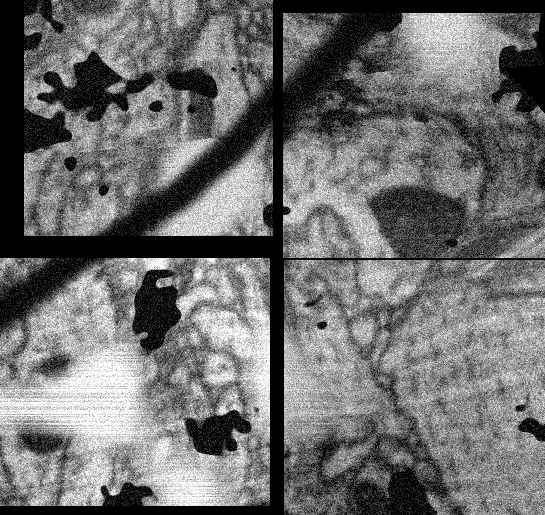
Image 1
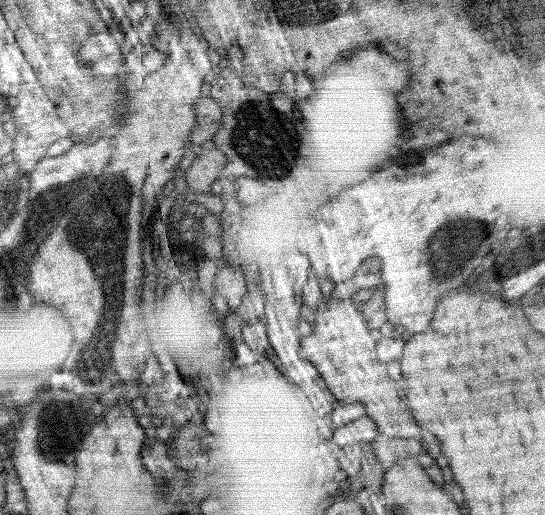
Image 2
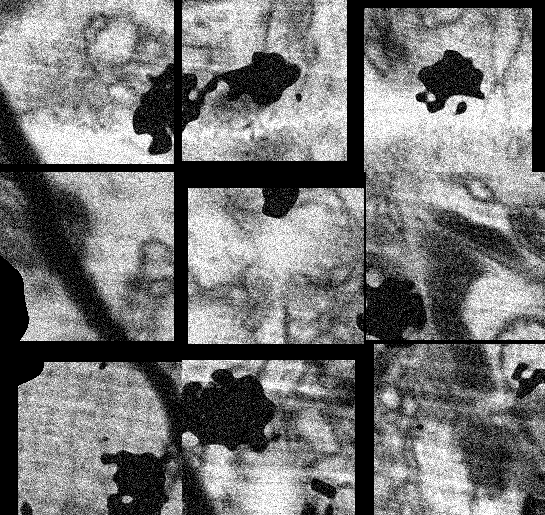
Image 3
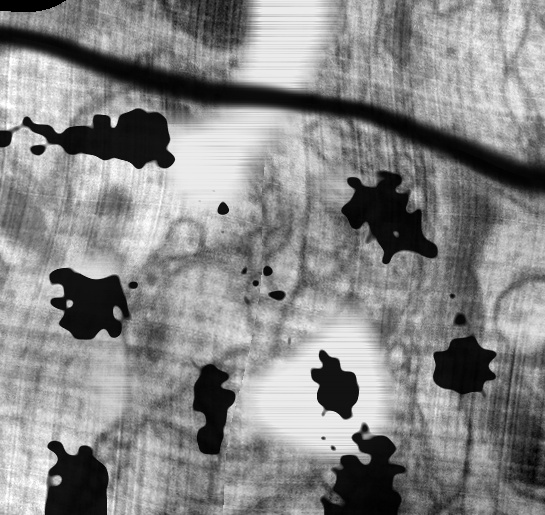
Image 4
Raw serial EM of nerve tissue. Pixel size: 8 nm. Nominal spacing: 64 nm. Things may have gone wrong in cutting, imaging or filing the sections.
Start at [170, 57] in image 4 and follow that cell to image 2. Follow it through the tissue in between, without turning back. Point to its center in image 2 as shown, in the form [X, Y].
[372, 69]

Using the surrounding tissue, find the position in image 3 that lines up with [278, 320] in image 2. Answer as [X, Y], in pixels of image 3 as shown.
[272, 324]

